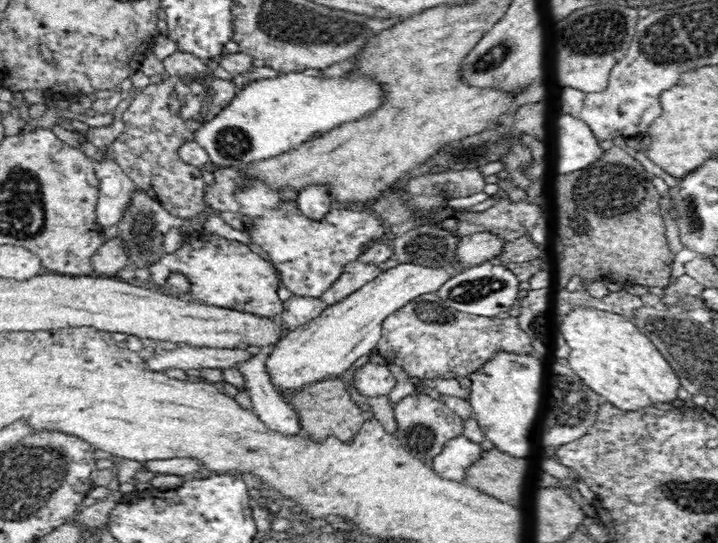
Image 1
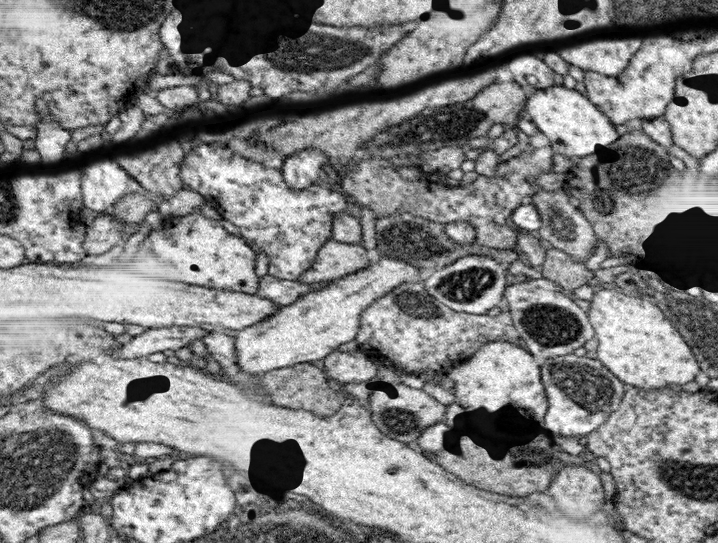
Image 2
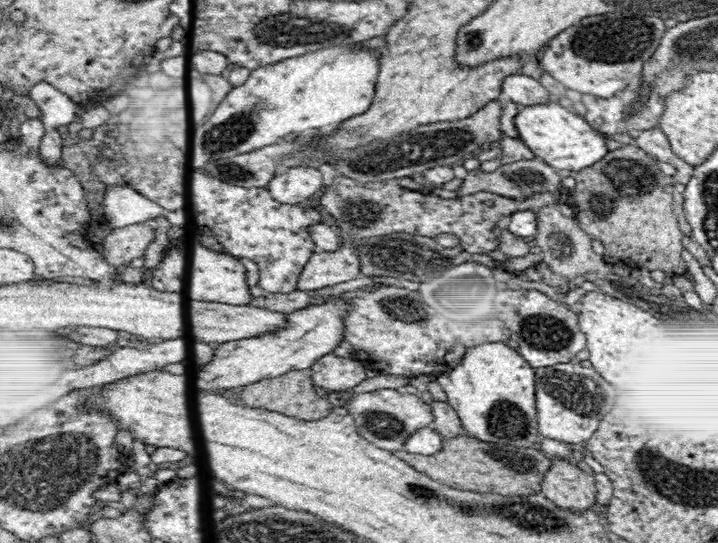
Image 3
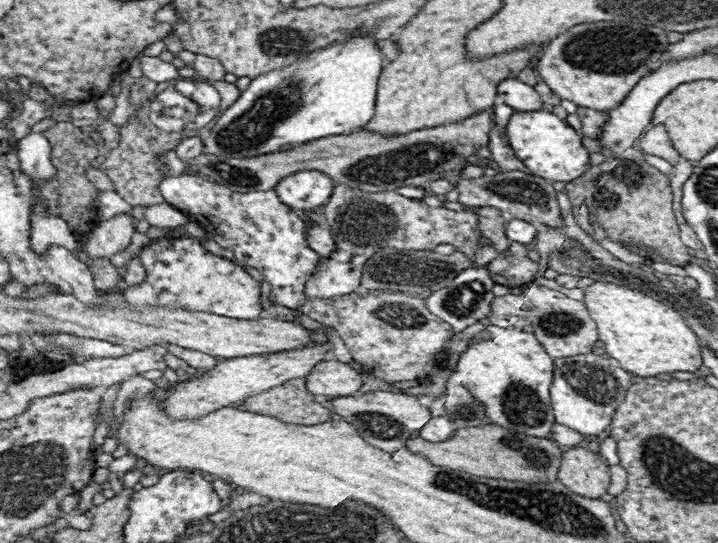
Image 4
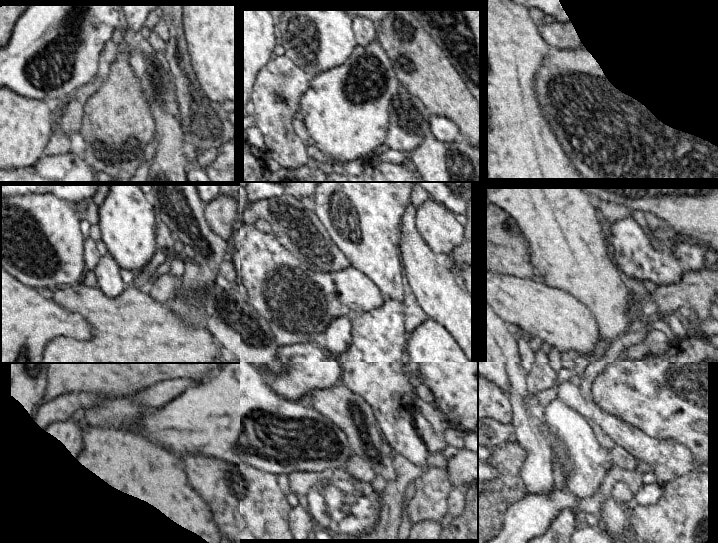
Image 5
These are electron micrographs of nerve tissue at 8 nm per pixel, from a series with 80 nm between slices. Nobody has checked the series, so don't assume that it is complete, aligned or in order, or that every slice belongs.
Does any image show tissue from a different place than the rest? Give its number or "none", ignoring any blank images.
none

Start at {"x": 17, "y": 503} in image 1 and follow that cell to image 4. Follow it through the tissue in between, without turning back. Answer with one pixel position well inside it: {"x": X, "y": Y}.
{"x": 11, "y": 480}

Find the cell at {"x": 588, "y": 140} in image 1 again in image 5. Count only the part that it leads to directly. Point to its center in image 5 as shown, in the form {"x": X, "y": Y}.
{"x": 127, "y": 221}

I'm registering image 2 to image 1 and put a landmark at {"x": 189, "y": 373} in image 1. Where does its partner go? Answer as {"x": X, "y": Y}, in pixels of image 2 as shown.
{"x": 170, "y": 353}

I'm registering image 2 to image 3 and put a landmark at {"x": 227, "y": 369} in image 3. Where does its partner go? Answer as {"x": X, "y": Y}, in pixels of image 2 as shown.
{"x": 242, "y": 359}

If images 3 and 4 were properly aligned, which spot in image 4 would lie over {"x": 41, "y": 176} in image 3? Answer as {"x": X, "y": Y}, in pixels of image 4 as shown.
{"x": 25, "y": 170}

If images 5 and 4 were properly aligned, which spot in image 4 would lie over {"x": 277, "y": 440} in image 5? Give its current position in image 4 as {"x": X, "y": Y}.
{"x": 274, "y": 104}

